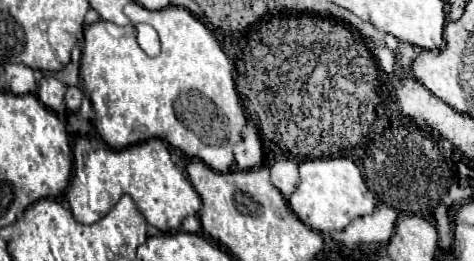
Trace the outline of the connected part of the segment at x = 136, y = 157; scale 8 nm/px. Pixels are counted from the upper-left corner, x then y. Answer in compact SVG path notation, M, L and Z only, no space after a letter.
M86 137L78 139L74 145L74 177L66 193L74 219L92 225L106 217L122 195L130 195L146 221L162 233L176 231L188 215L198 215L202 209L200 195L172 163L170 149L162 139L150 139L120 151L94 149Z

